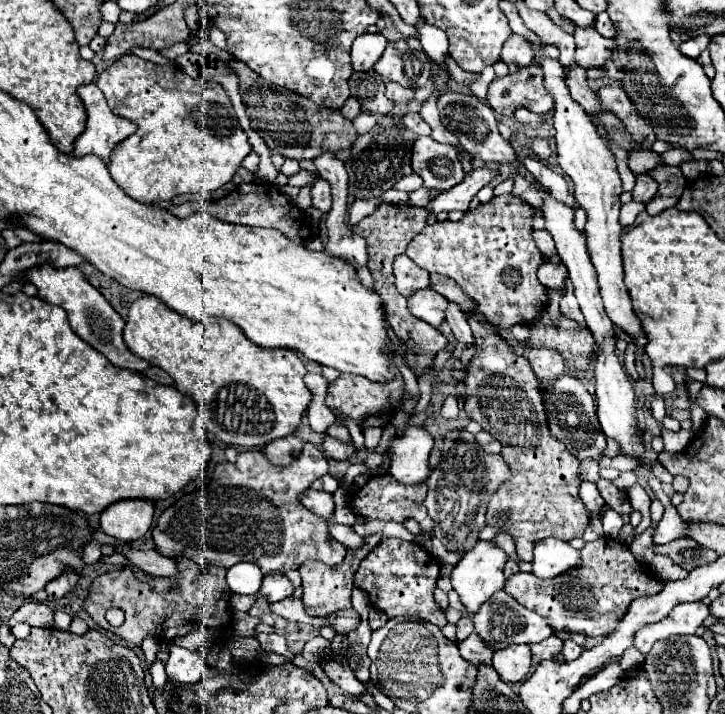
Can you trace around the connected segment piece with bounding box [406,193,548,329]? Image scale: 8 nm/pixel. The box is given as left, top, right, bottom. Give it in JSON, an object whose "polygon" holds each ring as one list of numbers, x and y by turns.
{"polygon":[[512,193,496,195,488,203,478,205,474,211,466,211,460,221,436,221,426,225,406,247,406,255,428,273,440,273,452,277,480,307,480,311,488,317,488,321,496,327,512,327,512,325,530,325,534,323,548,305,548,289,540,285,536,279,538,267,546,261,540,249,532,239,532,205]]}

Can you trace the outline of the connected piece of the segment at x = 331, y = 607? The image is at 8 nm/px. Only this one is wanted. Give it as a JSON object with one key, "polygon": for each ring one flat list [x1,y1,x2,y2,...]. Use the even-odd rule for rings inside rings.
{"polygon":[[366,535,364,537,364,545,360,549,348,549,344,563,340,565,324,565,324,563,316,563,316,561,304,561,304,565,300,565,300,575,302,575,302,601,304,601,304,609,310,617,324,617,330,615,338,609,348,609,350,607,350,595,352,595,352,579,354,573,360,565,360,561,380,543,380,535]]}

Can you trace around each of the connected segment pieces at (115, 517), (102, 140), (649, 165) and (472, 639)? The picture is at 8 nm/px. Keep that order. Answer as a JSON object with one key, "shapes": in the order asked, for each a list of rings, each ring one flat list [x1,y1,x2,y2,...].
{"shapes":[[[118,501,100,513,100,529,118,541,132,543,150,529,152,515,150,501]],[[96,83,82,85,78,89,78,95,86,109,86,129,84,133,80,133,80,137,76,137,72,155,84,157,92,153,108,163,114,147,130,137,136,131,136,125,120,119,110,111,106,97]],[[630,151,630,153,632,155,628,157,628,167,634,175,642,175,642,173,662,165,660,155,654,153,654,151]],[[472,633,466,641,462,641,460,645,460,655,470,661,472,665,480,667,480,665,490,665,492,663,492,651,488,649,488,645,478,637,478,633]]]}

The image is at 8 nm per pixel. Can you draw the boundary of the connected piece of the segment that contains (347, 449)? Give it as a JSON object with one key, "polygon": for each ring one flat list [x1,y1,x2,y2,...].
{"polygon":[[324,439,322,443,322,449,328,457,336,459,336,461,344,461,344,459,350,459,356,451,354,443,344,443,340,439]]}

